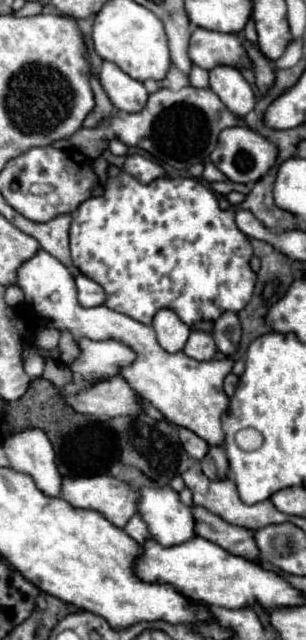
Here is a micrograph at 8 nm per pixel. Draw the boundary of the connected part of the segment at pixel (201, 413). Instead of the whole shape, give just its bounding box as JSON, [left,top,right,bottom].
[18,250,232,446]

